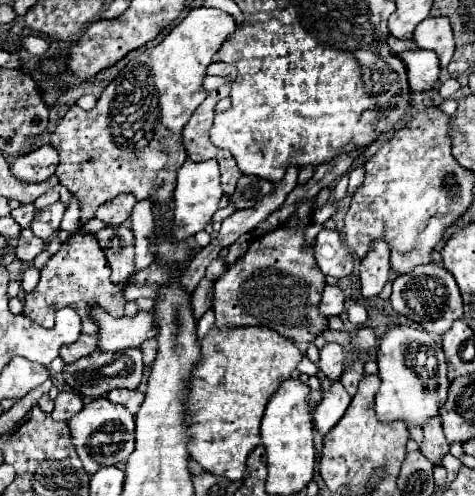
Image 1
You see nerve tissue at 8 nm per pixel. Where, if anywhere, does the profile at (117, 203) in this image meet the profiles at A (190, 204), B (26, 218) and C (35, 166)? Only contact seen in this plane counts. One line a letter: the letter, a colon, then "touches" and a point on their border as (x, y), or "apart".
A: apart
B: apart
C: apart

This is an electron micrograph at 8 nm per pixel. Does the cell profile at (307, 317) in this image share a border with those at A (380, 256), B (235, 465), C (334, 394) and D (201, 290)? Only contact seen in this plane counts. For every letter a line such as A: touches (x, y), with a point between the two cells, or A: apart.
A: apart
B: touches (257, 325)
C: apart
D: touches (213, 294)

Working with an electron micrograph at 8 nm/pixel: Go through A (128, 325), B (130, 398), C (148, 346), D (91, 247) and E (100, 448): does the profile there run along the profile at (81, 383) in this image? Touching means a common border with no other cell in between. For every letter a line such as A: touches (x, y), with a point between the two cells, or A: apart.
A: touches (116, 350)
B: touches (120, 388)
C: touches (142, 356)
D: touches (81, 357)
E: touches (97, 397)

